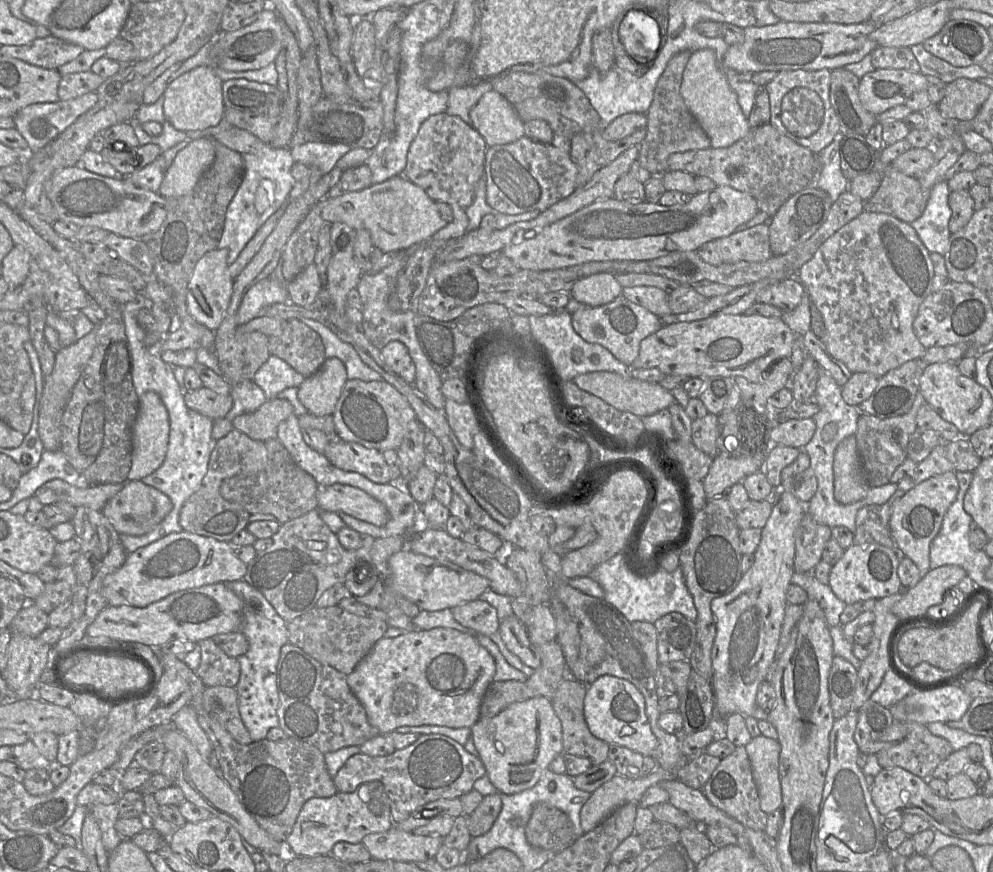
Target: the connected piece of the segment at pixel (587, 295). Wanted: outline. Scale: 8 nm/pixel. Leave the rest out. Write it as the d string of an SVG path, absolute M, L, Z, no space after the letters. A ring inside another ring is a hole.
M601 272L578 280L569 292L569 296L587 306L600 306L619 297L622 287L615 274Z

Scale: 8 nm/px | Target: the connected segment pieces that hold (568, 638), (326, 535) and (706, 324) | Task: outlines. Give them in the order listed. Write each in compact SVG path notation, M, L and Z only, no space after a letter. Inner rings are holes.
M553 576L553 596L557 597L577 620L565 632L558 632L556 641L561 646L568 669L568 677L586 685L600 676L611 675L631 682L644 696L646 714L651 729L658 741L653 756L659 767L677 771L688 761L680 750L680 737L664 731L658 724L661 714L656 693L656 673L650 666L642 647L636 638L631 623L611 604L603 599L586 595L566 582L561 576Z
M315 508L282 523L271 538L272 545L264 551L256 551L243 577L244 581L265 596L286 622L314 608L325 590L343 584L349 571L361 568L362 564L372 567L370 551L375 538L362 535L362 546L359 549L346 550L337 535L322 520L319 511L319 508Z
M719 314L702 320L663 325L644 338L631 369L657 368L665 375L741 376L758 383L780 359L789 358L796 334L780 318Z

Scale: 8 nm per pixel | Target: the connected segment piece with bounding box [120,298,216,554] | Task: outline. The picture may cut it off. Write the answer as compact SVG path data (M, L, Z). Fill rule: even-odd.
M141 299L122 306L123 323L129 340L133 358L133 382L138 397L147 391L157 393L165 404L170 422L168 451L163 464L153 473L140 481L166 494L173 505L171 512L151 532L142 536L120 534L122 545L130 554L171 533L183 531L179 523L179 513L188 500L201 486L208 469L210 455L216 441L212 437L212 419L190 409L184 401L183 382L186 368L165 363L159 356L151 354L145 343L146 330L138 323L137 312L142 306Z

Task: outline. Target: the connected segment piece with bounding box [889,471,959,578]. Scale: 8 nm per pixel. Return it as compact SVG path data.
M954 471L933 476L892 504L890 532L901 552L910 558L920 572L920 578L930 570L930 545L941 530L943 519L956 500L959 482Z

